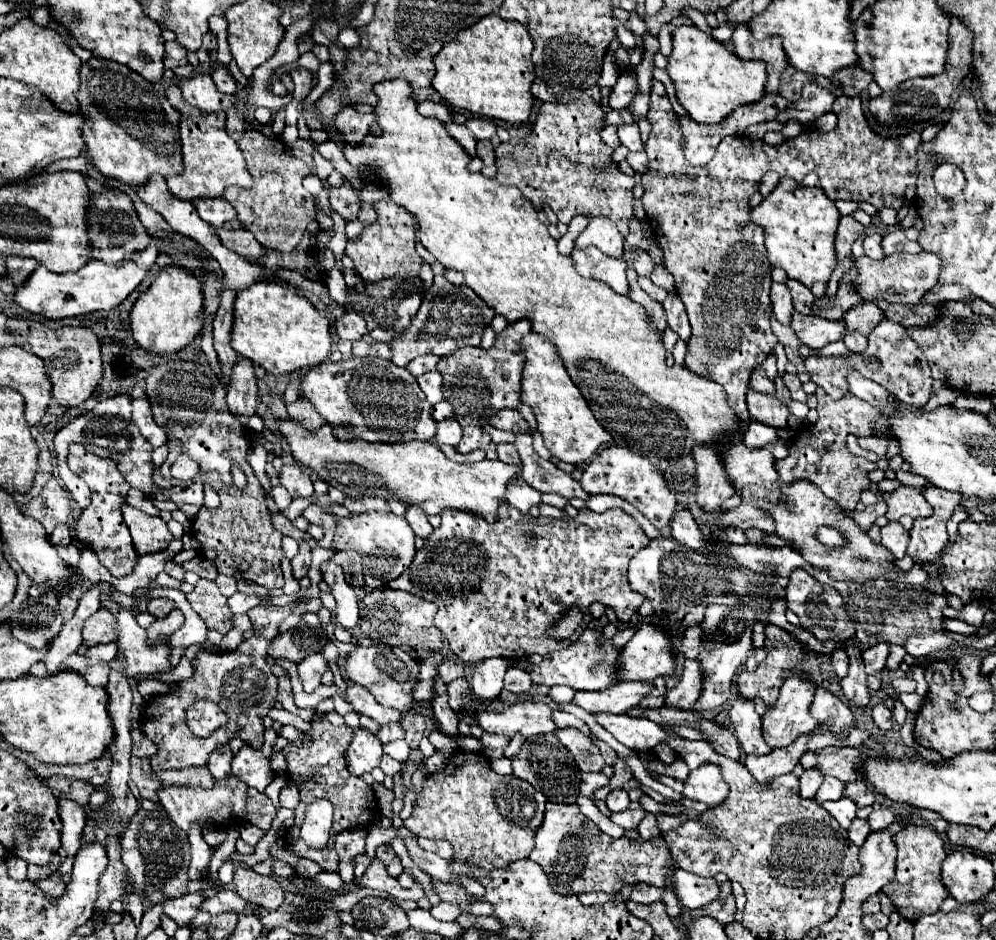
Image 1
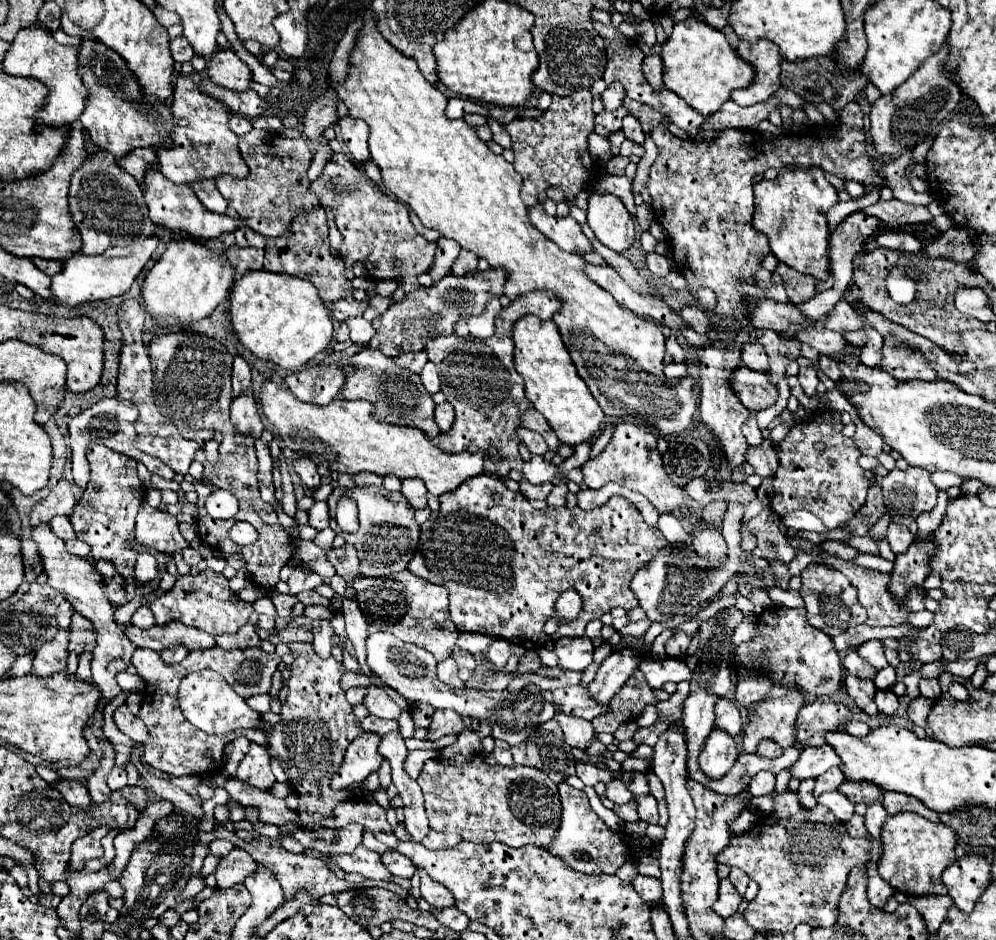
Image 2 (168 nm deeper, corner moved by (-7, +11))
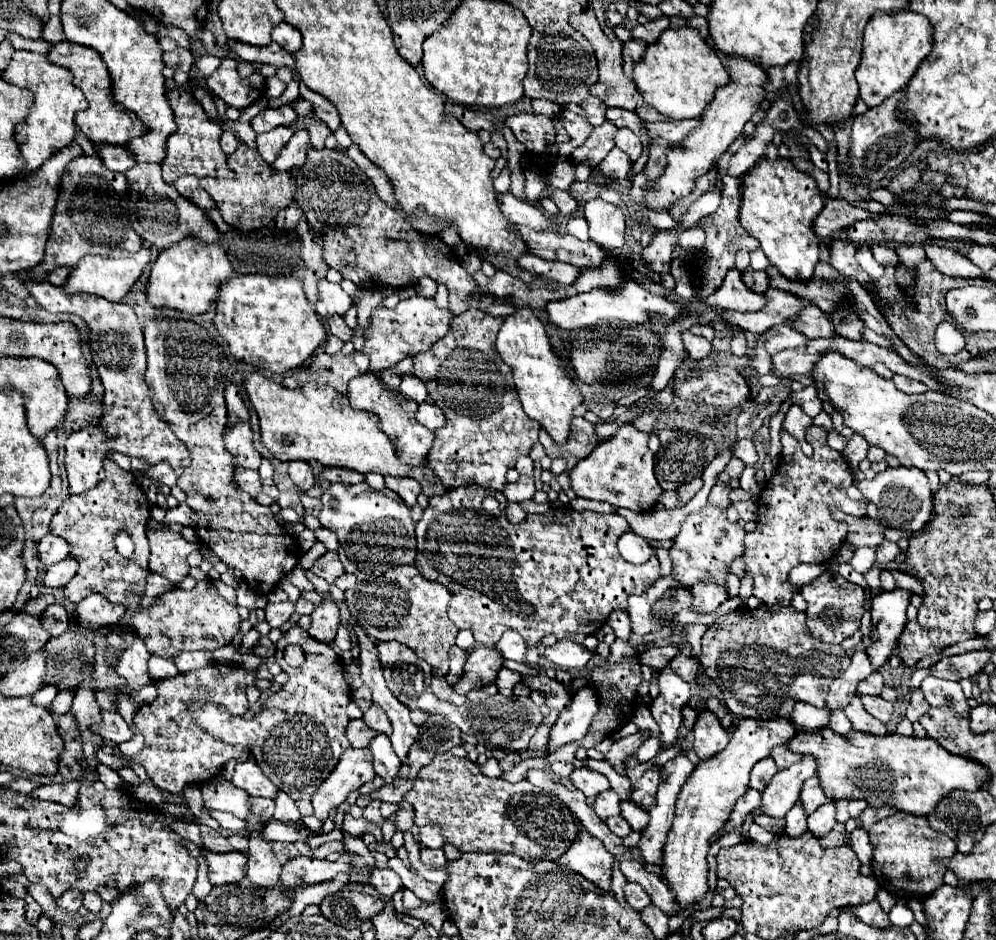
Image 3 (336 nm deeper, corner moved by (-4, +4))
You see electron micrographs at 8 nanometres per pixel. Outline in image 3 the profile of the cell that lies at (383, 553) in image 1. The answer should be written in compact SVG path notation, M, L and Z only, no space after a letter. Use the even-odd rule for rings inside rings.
M333 483L321 497L323 509L319 521L325 529L337 533L339 559L347 573L353 573L359 581L381 577L393 565L405 565L415 561L415 527L411 511L397 495L369 489L367 483L345 485Z

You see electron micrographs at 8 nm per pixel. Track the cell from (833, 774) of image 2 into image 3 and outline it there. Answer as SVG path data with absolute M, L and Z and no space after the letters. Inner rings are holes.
M809 777L805 783L803 783L803 789L801 789L801 797L799 797L803 809L807 815L811 815L815 809L819 809L823 803L831 801L823 795L821 787L819 787L819 779L817 777Z

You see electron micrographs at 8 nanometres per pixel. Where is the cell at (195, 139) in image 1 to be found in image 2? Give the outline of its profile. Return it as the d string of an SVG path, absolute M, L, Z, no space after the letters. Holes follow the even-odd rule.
M178 76L172 94L172 114L188 120L184 128L172 134L172 146L158 150L160 172L174 184L190 184L196 180L214 180L220 174L246 178L248 166L238 150L238 136L228 128L228 110L222 102L204 96L190 76Z

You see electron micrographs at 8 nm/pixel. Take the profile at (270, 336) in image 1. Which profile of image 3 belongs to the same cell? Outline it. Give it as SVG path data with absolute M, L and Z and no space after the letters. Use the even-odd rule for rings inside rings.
M247 275L231 277L219 287L213 323L229 343L231 355L245 363L267 363L271 373L299 367L325 341L327 331L295 277Z

